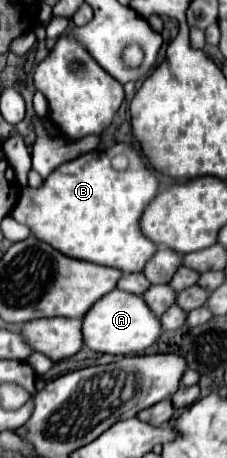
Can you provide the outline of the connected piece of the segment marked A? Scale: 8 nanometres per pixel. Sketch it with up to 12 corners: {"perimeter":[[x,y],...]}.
{"perimeter":[[110,291],[82,319],[98,353],[140,355],[162,335],[142,295]]}

